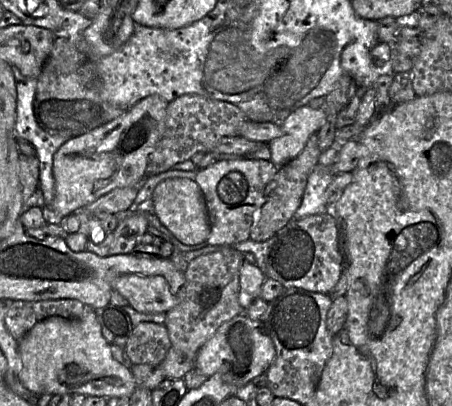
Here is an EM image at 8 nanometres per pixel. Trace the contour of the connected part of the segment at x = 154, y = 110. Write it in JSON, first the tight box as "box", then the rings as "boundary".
{"box":[43,94,169,227],"boundary":[[[157,94],[150,95],[109,123],[65,142],[54,154],[55,196],[51,203],[43,206],[46,222],[59,223],[63,227],[65,217],[76,213],[114,189],[132,186],[144,178],[148,157],[155,149],[165,130],[168,105],[169,102],[161,96]]]}

